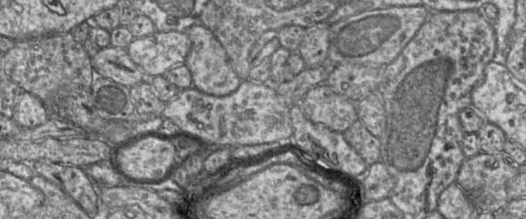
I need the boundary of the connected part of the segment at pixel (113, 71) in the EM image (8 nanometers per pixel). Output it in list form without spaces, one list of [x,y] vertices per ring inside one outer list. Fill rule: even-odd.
[[[111,45],[100,48],[96,55],[91,58],[91,65],[102,77],[127,87],[148,79],[131,60],[126,48]]]

